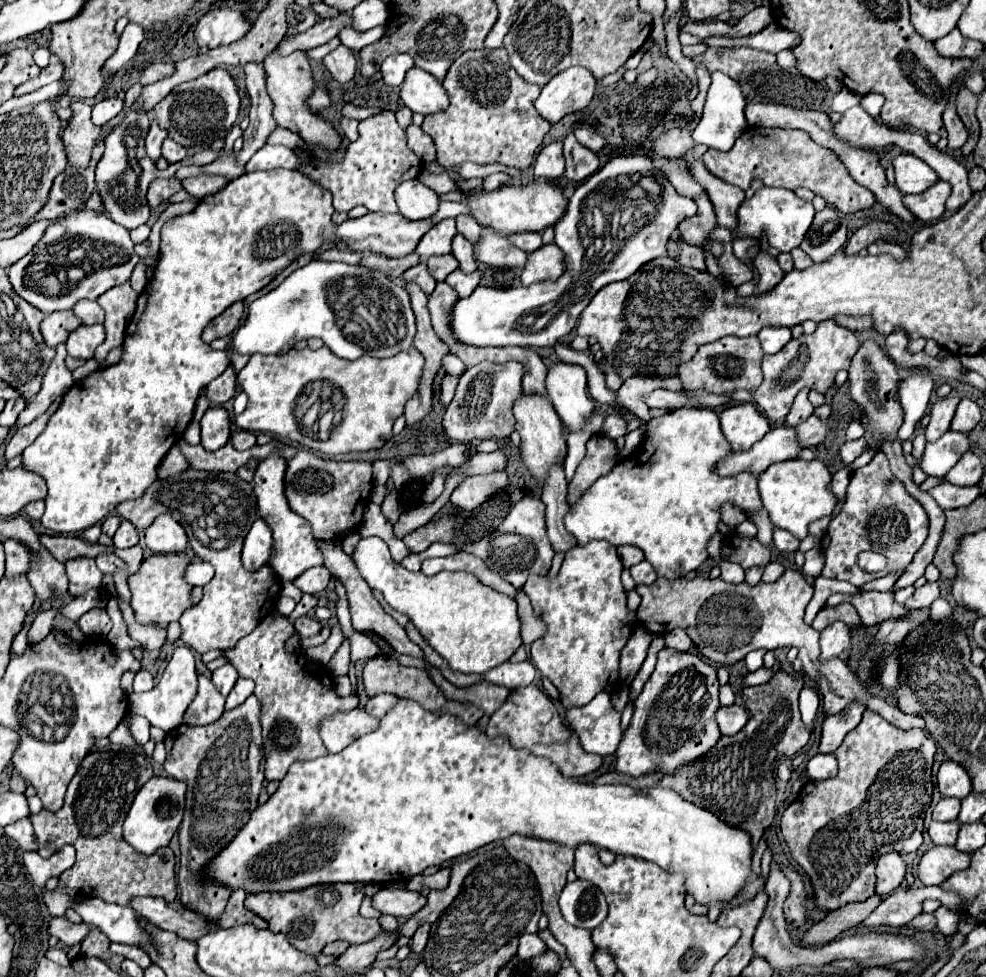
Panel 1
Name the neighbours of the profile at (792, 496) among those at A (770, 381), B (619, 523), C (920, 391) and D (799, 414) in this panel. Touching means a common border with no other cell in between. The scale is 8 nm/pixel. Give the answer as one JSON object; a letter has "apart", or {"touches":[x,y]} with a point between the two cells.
{"A":"apart","B":{"touches":[759,494]},"C":"apart","D":"apart"}

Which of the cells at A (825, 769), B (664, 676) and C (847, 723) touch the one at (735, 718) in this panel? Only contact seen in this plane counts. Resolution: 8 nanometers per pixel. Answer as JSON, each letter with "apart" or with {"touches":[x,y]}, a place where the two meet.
{"A":"apart","B":{"touches":[716,722]},"C":"apart"}

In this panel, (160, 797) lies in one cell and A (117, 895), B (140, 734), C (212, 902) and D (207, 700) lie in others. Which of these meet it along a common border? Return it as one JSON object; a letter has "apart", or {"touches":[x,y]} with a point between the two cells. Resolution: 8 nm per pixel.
{"A":{"touches":[125,838]},"B":"apart","C":{"touches":[184,799]},"D":"apart"}

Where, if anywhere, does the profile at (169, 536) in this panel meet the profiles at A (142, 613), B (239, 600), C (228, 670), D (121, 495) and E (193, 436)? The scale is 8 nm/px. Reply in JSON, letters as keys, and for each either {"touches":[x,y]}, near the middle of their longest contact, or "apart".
{"A":{"touches":[168,553]},"B":{"touches":[176,521]},"C":"apart","D":"apart","E":"apart"}

